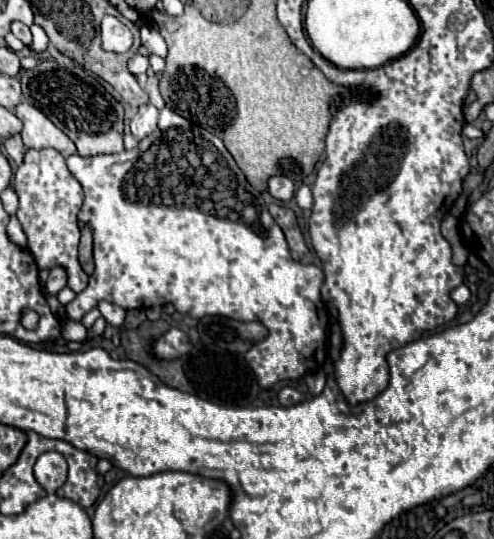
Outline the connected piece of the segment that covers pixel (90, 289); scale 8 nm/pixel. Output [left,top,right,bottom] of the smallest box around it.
[66,105,326,389]

